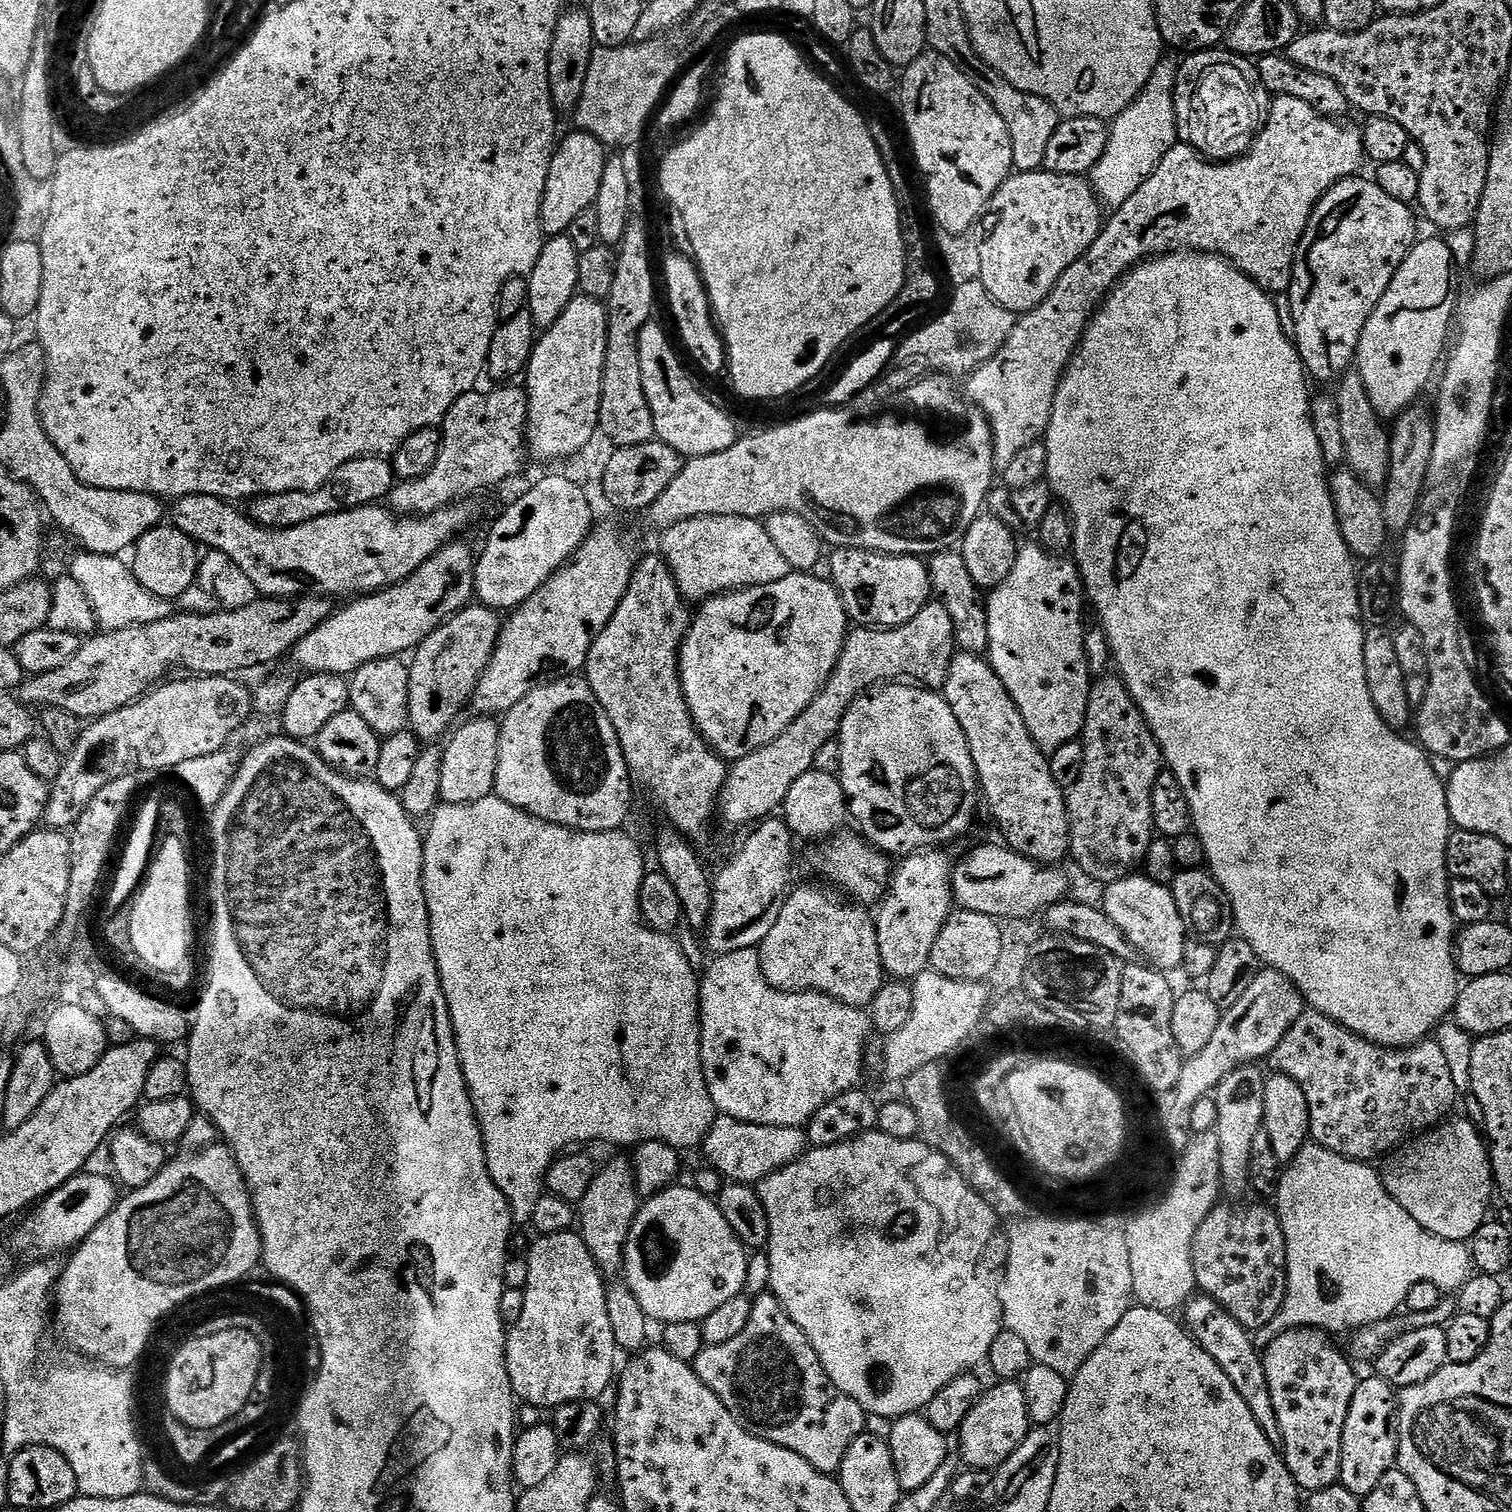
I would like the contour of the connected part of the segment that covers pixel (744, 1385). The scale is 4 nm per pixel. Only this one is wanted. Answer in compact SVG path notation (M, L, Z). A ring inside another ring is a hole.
M765 1290L753 1299L750 1322L746 1322L746 1330L742 1330L742 1334L730 1338L730 1342L725 1344L703 1348L694 1361L694 1367L698 1378L702 1378L714 1394L718 1394L726 1410L734 1414L747 1432L806 1458L806 1462L819 1472L839 1473L846 1450L850 1450L850 1442L865 1435L864 1408L830 1382L814 1346L810 1346L804 1331L785 1314L784 1307L771 1291Z

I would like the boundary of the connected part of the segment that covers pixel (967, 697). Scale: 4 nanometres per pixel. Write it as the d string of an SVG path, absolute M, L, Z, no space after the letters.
M957 651L942 695L966 734L983 799L988 799L988 808L1007 847L1038 864L1059 865L1059 860L1070 852L1066 792L1063 787L1060 789L1048 765L1049 757L1034 742L1002 678L983 655Z

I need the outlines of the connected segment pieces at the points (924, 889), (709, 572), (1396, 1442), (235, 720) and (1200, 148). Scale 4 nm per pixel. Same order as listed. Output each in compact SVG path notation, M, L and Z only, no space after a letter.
M925 850L905 855L895 865L888 891L879 901L874 919L878 934L878 954L889 977L900 982L915 981L931 965L934 942L954 910L952 871L954 860L944 850Z
M699 516L686 522L678 522L678 526L663 529L662 536L662 555L674 574L681 594L692 602L703 602L708 597L777 582L792 572L790 562L786 562L784 555L774 546L760 520L751 520L745 516Z
M1375 1374L1369 1376L1369 1380L1361 1379L1354 1390L1354 1398L1346 1414L1346 1426L1342 1430L1340 1459L1339 1483L1350 1490L1350 1494L1361 1498L1369 1496L1374 1486L1382 1482L1382 1474L1394 1467L1400 1445L1397 1389Z
M196 676L164 682L151 689L135 703L112 711L91 721L78 735L76 743L65 755L58 778L49 787L44 811L45 825L52 830L68 830L75 827L90 799L115 778L144 770L174 770L188 760L202 758L227 747L230 734L243 727L253 711L253 695L250 688L242 686L230 676Z
M1212 64L1204 72L1200 85L1196 88L1196 97L1192 100L1192 113L1188 116L1188 137L1187 143L1195 148L1201 157L1212 162L1227 162L1244 155L1255 139L1251 133L1254 125L1259 124L1262 114L1260 106L1256 102L1256 92L1251 80L1244 72L1240 64Z

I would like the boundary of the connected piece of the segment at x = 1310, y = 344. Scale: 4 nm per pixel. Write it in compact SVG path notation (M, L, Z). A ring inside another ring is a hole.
M1349 178L1333 184L1332 189L1316 203L1316 209L1312 211L1312 217L1308 219L1304 237L1300 240L1300 245L1296 248L1296 261L1292 267L1292 286L1286 293L1288 304L1292 307L1292 324L1290 320L1290 332L1294 337L1294 343L1300 355L1300 360L1304 363L1304 371L1313 381L1339 381L1340 377L1353 367L1356 351L1360 345L1360 335L1366 326L1366 322L1370 318L1370 314L1374 314L1374 310L1378 306L1382 294L1386 294L1386 290L1390 286L1394 274L1400 268L1400 263L1408 257L1408 252L1412 249L1412 245L1417 243L1418 240L1418 235L1416 236L1416 220L1412 217L1413 209L1409 207L1409 205L1398 202L1394 198L1390 198L1390 194L1386 194L1386 190L1382 190L1376 185L1375 179L1360 179L1361 178Z

